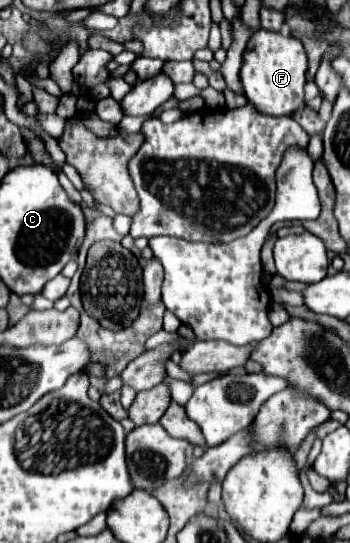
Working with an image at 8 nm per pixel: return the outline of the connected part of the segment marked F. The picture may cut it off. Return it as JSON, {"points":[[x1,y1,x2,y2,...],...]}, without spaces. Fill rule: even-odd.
{"points":[[259,29,251,35,241,67,241,83,247,99,265,115,289,115,305,105,303,87,307,73,307,55,297,37,283,37,277,31]]}

